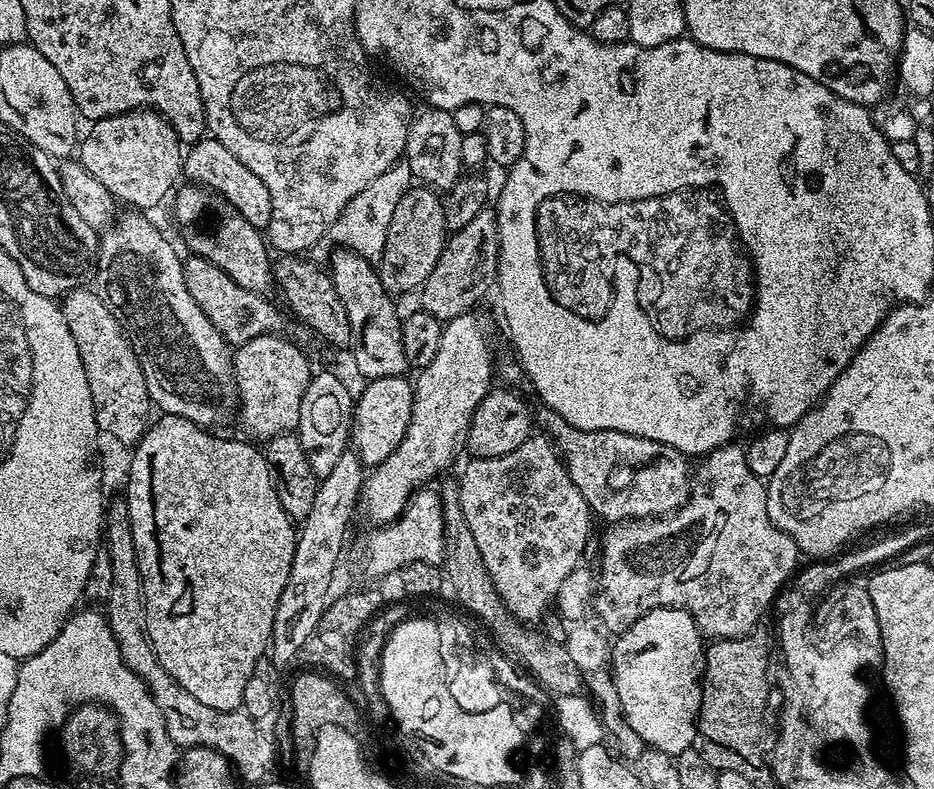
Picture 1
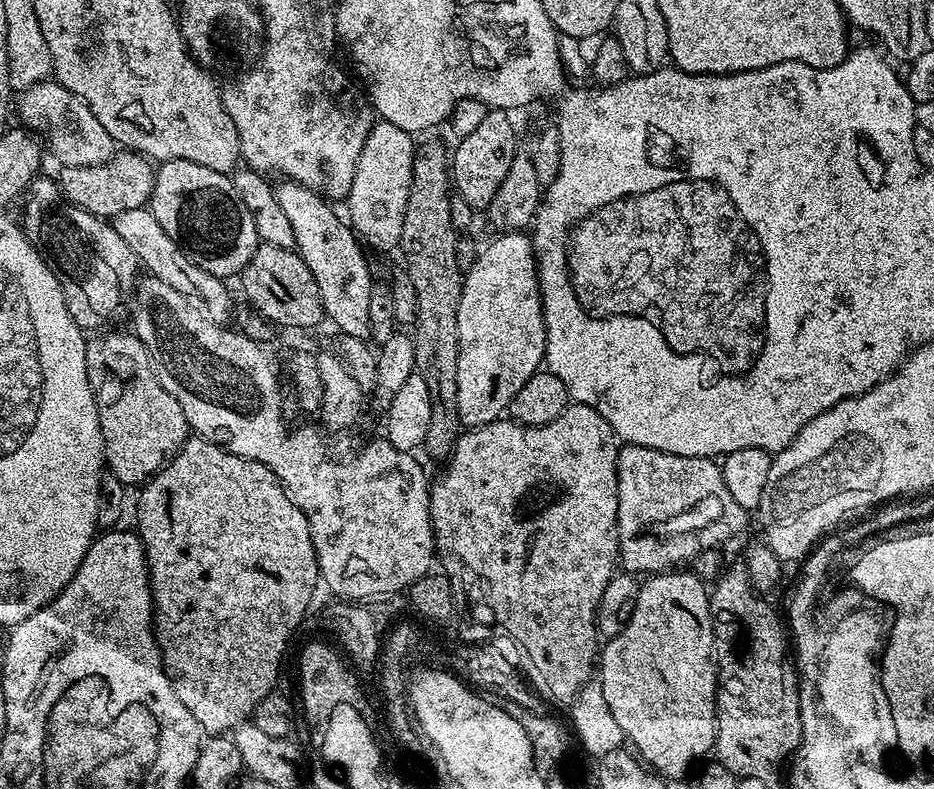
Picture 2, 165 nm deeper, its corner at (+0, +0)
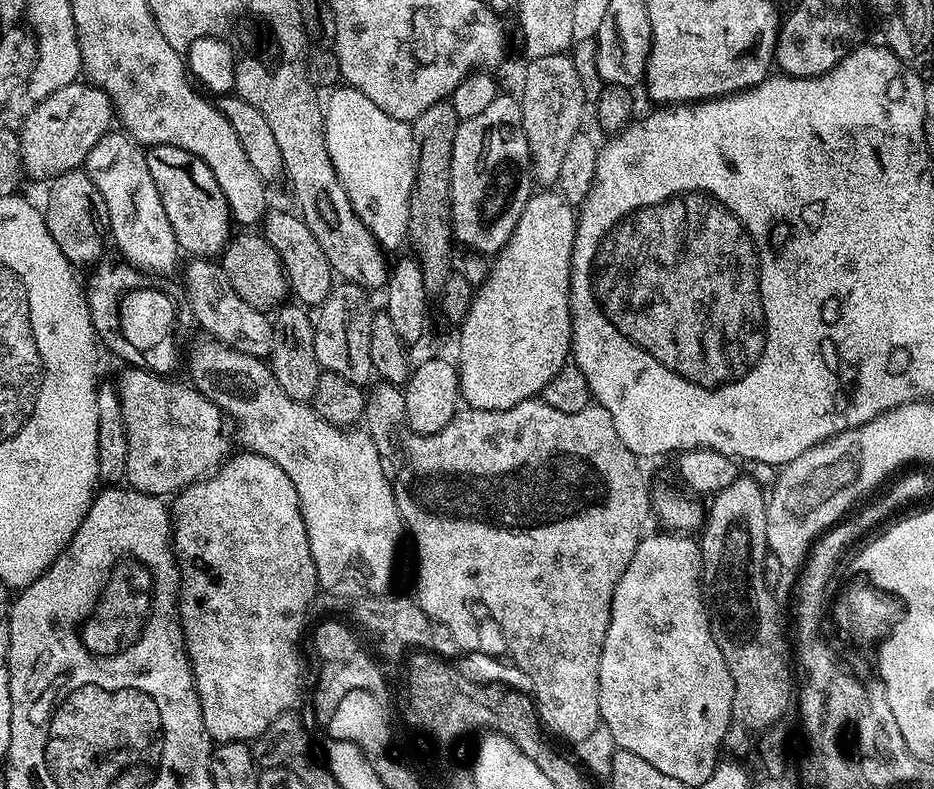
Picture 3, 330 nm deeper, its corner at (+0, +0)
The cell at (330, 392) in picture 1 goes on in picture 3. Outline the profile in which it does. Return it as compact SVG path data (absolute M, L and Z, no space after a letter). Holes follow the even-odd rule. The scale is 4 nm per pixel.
M333 283L330 294L318 306L317 312L320 313L315 313L314 316L314 354L317 355L321 369L335 372L337 376L361 386L367 385L374 376L370 362L370 330L368 329L374 315L374 308L368 305L368 296L369 293L358 284Z

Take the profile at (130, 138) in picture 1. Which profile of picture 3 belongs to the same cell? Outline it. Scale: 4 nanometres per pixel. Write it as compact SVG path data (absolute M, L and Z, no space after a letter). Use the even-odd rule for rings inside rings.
M84 170L64 172L51 181L48 192L48 208L43 209L44 221L48 223L54 242L62 254L74 266L92 266L101 259L105 242L109 239L106 202Z

